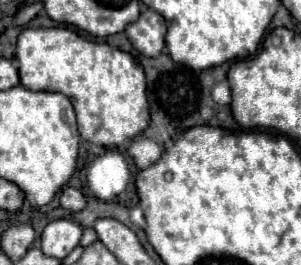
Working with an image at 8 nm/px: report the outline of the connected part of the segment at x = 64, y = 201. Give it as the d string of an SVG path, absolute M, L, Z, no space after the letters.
M64 188L60 194L60 206L66 210L72 210L72 212L78 212L78 210L84 210L86 198L76 188Z

